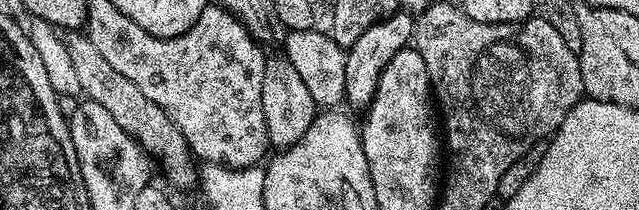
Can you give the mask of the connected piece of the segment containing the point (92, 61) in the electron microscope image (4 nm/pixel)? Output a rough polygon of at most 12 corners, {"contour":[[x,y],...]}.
{"contour":[[86,33],[65,41],[83,94],[173,185],[197,182],[190,144]]}

